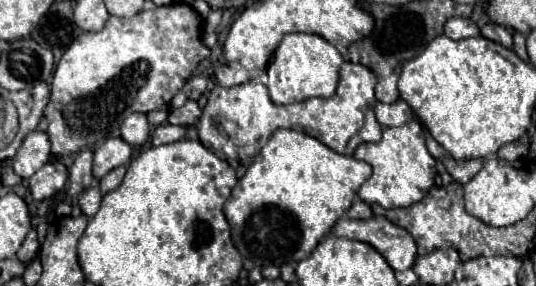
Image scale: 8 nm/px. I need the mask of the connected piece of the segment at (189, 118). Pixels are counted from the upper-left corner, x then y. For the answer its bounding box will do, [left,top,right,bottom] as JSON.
[167,101,201,125]

